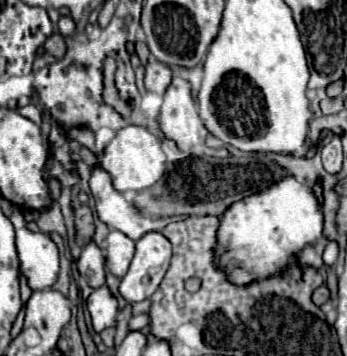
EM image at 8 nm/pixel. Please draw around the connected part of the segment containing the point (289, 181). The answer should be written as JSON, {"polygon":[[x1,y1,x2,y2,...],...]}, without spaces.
{"polygon":[[285,177,279,185,271,185,247,201,239,201,223,213,217,233,217,257,221,267,227,269,231,281,255,281,255,277,267,277,267,273,279,273,283,265,297,261,297,253,305,245,315,243,321,237,323,213,311,189,299,183,295,177]]}

